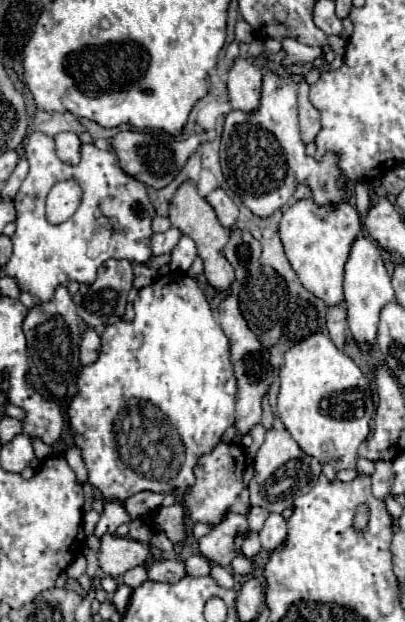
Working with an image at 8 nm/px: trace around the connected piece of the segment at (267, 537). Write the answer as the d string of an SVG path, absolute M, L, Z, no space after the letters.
M272 513L272 515L266 519L266 523L264 523L262 531L260 531L262 549L268 551L268 553L272 553L276 547L280 547L280 543L282 543L284 537L286 537L286 529L288 529L288 527L286 527L284 517L278 515L278 513Z

